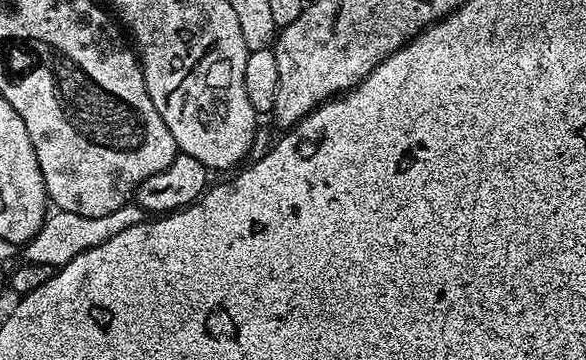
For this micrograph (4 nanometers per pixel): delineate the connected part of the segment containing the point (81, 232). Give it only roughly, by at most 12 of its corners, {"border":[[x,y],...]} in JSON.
{"border":[[136,202],[109,216],[54,211],[23,262],[58,268],[146,221]]}

